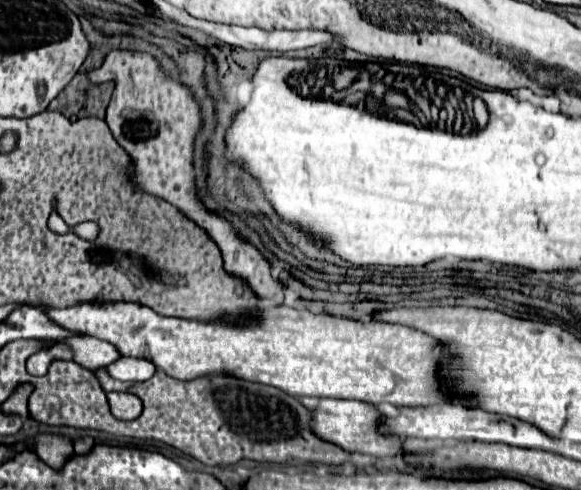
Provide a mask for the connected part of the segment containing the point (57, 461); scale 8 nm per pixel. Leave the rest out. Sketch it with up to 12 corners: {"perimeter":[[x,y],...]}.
{"perimeter":[[55,435],[37,437],[37,457],[53,467],[73,455],[73,445]]}

